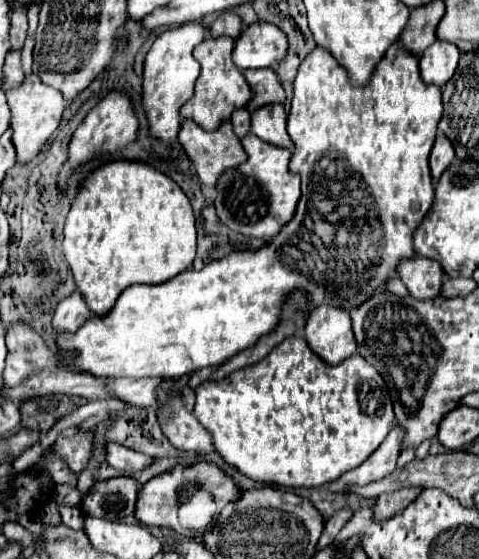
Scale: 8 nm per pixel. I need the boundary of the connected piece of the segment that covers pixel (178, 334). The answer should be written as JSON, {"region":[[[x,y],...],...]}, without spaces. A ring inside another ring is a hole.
{"region":[[[393,44],[387,50],[387,54],[383,56],[383,60],[377,64],[377,68],[373,72],[373,78],[371,78],[371,84],[365,86],[365,88],[353,88],[347,82],[347,74],[337,64],[337,60],[327,50],[315,48],[305,58],[305,62],[299,66],[299,74],[297,74],[295,84],[293,84],[295,86],[295,94],[293,94],[293,102],[291,102],[291,112],[289,112],[289,118],[287,118],[287,132],[289,132],[289,136],[293,138],[293,144],[295,144],[295,152],[293,152],[293,158],[289,162],[289,170],[293,174],[301,176],[301,198],[299,198],[295,216],[287,224],[283,224],[279,234],[273,236],[269,244],[261,246],[259,250],[249,250],[249,248],[235,250],[235,252],[223,256],[221,260],[209,262],[199,272],[197,270],[185,270],[179,276],[175,276],[175,278],[171,278],[169,282],[163,282],[163,284],[131,286],[129,290],[125,290],[121,294],[121,298],[117,300],[117,306],[105,318],[91,316],[81,326],[81,330],[77,330],[75,334],[61,334],[57,338],[57,346],[61,350],[77,350],[79,356],[75,358],[75,366],[79,370],[83,370],[83,372],[91,372],[93,376],[107,376],[107,378],[119,378],[119,376],[179,378],[179,376],[185,376],[189,372],[195,372],[199,368],[221,366],[223,362],[227,362],[235,354],[255,346],[265,334],[271,334],[273,330],[277,330],[277,326],[281,324],[283,304],[297,290],[305,290],[305,294],[307,294],[307,312],[311,312],[319,304],[351,310],[351,308],[359,308],[363,302],[367,302],[369,296],[373,296],[381,286],[385,286],[385,282],[391,276],[397,276],[397,266],[399,266],[401,260],[415,256],[413,230],[421,224],[421,218],[427,214],[427,210],[429,210],[429,206],[433,204],[433,198],[435,198],[435,186],[433,186],[431,170],[429,170],[429,152],[433,148],[435,134],[437,134],[437,124],[439,124],[441,110],[443,110],[443,106],[441,106],[441,88],[439,86],[425,86],[421,82],[417,62],[419,60],[417,58],[409,58],[409,54],[397,54],[397,44]],[[349,284],[353,286],[353,292],[355,292],[351,298],[347,298],[347,294],[351,292]]]}

